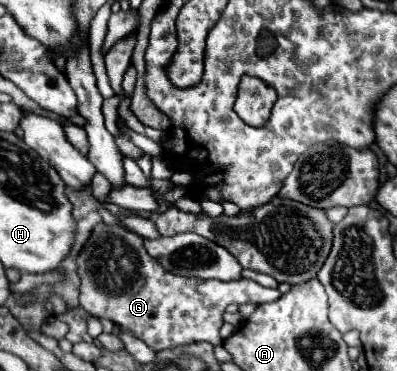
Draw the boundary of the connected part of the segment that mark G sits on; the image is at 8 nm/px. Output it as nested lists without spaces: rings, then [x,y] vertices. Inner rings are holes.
[[[99,222],[83,250],[77,254],[77,274],[81,278],[79,286],[79,304],[81,308],[95,316],[95,318],[107,318],[113,324],[117,324],[123,330],[129,330],[135,338],[143,340],[149,348],[153,350],[167,350],[167,348],[177,348],[177,346],[187,346],[193,342],[211,342],[219,344],[219,328],[223,324],[221,314],[229,304],[265,304],[273,302],[281,296],[279,290],[263,288],[255,284],[253,280],[231,280],[231,282],[221,282],[221,280],[195,280],[195,278],[185,278],[167,272],[155,258],[151,258],[143,246],[143,238],[123,226],[109,226],[105,222]]]

